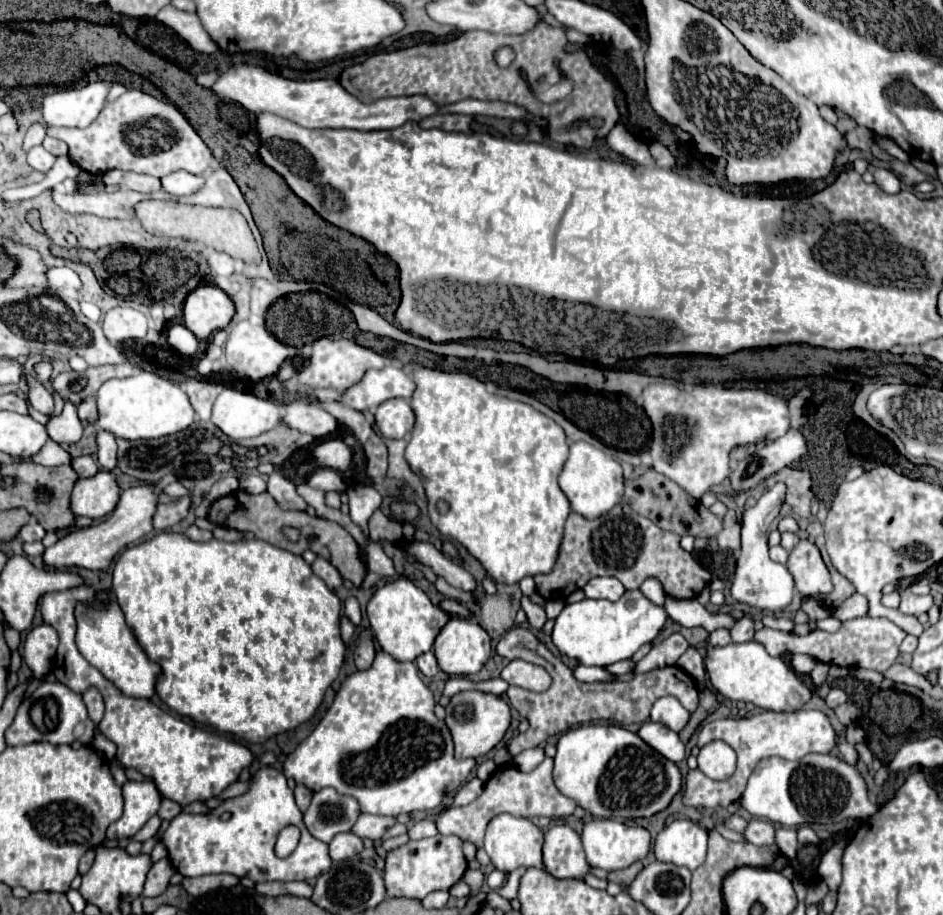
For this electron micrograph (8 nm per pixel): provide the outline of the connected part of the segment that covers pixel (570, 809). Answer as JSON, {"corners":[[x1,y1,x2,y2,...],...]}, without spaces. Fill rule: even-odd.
{"corners":[[545,758,533,772,525,774,521,770,513,768,501,768,497,770,485,784,483,794,473,800,467,806,457,806,457,808,449,808,445,810,439,818,437,818,437,828,441,834,455,834,461,840,467,840,471,844,475,844,477,848,483,848,483,836,485,836,485,826,487,822,501,814,501,812,509,812,513,816,525,816,525,818,533,818,533,816,549,816,549,818,567,818,575,812,577,804,567,798,565,794,561,794,557,790,557,786,553,784,553,758]]}

